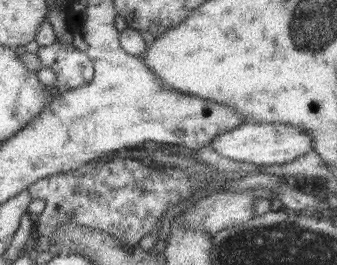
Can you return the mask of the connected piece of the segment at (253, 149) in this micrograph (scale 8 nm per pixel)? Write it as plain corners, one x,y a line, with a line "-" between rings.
253,121
244,122
215,136
209,146
221,156
231,158
236,162
251,162
256,165
285,164
309,150
313,151
313,141
311,141
311,135
307,135
307,131
289,124
259,124

